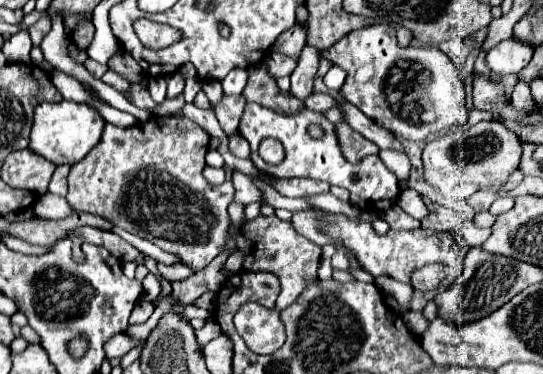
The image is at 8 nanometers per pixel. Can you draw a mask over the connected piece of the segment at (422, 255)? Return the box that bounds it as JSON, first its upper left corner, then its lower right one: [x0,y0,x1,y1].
[326,212,460,282]

